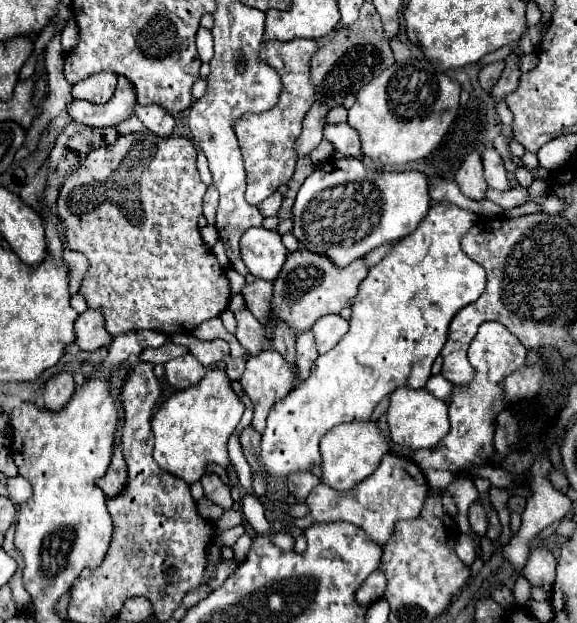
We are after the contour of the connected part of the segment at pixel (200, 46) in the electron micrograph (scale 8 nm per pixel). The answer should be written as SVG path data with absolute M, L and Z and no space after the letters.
M201 28L197 32L197 50L199 50L199 56L201 56L203 62L211 60L211 56L213 56L213 36L205 28Z

